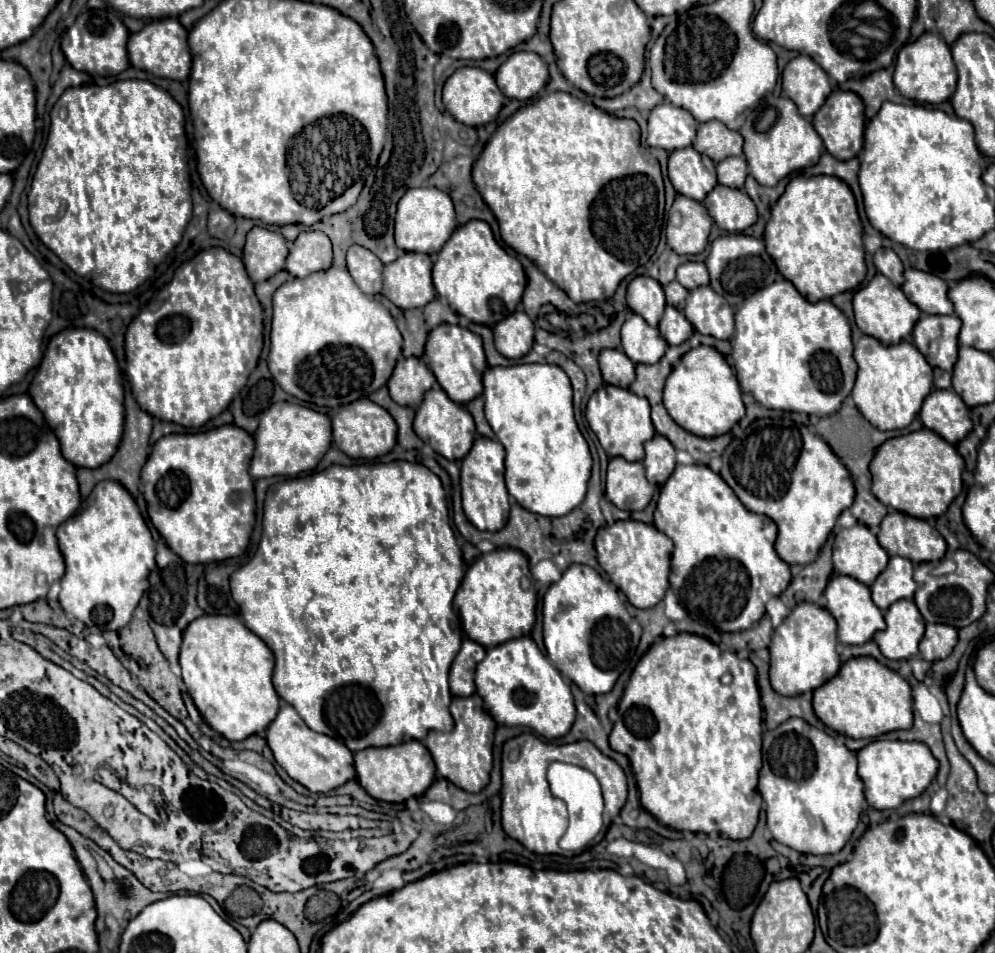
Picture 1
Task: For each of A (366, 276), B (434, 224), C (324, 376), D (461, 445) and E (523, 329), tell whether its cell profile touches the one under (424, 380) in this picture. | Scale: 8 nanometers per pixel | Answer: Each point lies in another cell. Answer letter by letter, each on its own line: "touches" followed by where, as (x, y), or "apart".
A: apart
B: apart
C: touches (393, 369)
D: touches (424, 393)
E: apart

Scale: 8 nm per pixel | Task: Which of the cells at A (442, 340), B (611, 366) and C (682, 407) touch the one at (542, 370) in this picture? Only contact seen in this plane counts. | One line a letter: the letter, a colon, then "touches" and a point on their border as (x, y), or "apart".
A: touches (482, 380)
B: apart
C: apart

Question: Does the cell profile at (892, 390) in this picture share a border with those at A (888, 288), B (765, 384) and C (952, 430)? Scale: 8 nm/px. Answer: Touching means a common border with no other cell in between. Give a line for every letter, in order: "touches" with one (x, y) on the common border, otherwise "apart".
A: touches (881, 341)
B: touches (857, 367)
C: touches (923, 401)

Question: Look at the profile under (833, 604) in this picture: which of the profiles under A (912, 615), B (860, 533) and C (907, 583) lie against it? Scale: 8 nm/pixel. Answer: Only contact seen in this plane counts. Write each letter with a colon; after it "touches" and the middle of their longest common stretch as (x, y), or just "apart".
A: touches (880, 629)
B: touches (853, 578)
C: touches (872, 600)

